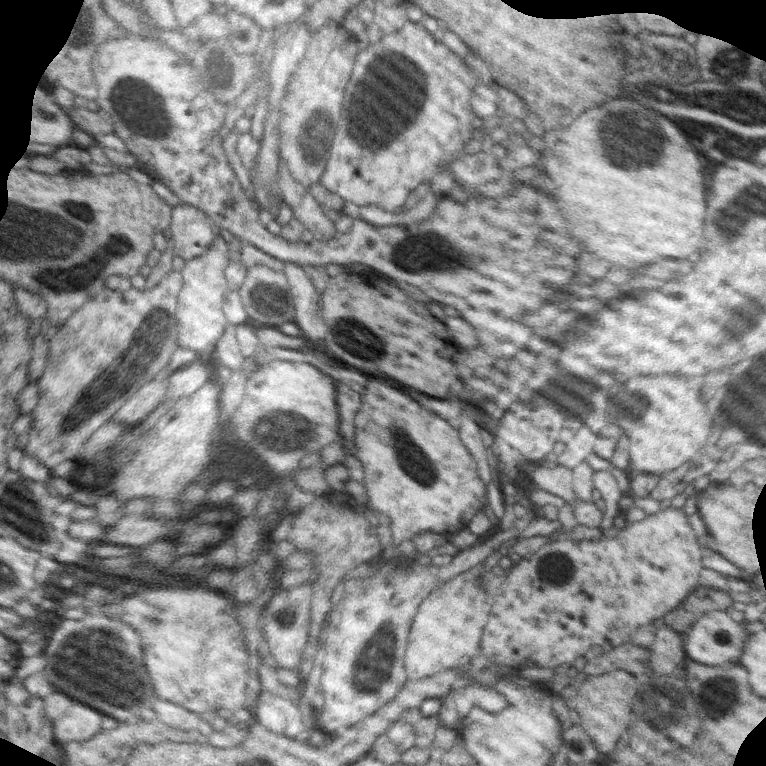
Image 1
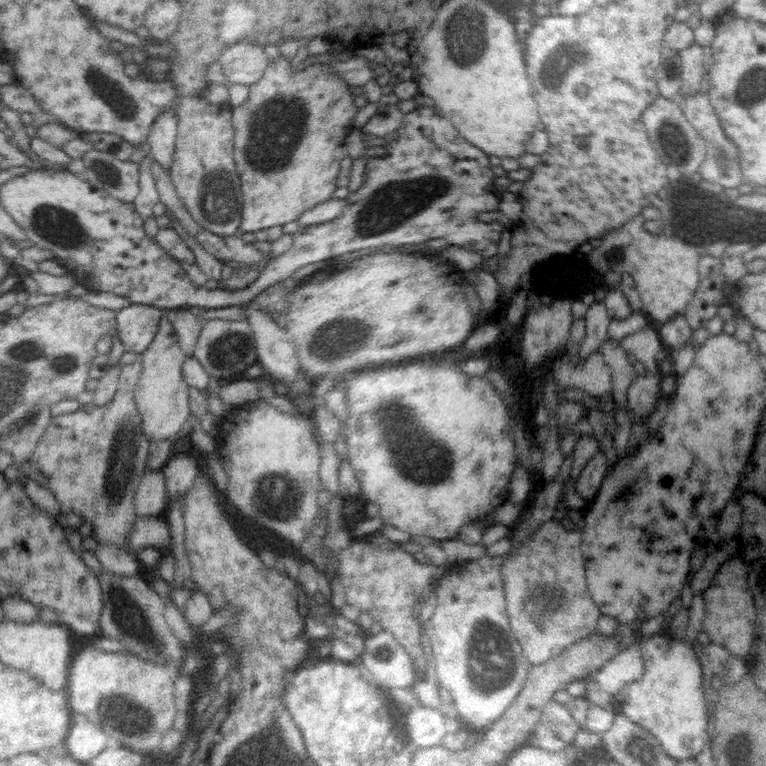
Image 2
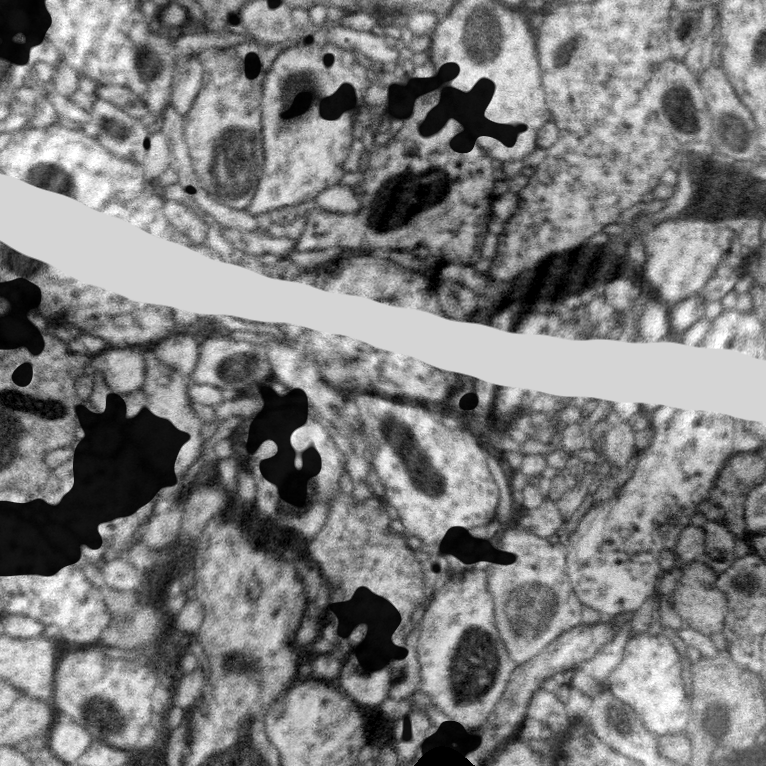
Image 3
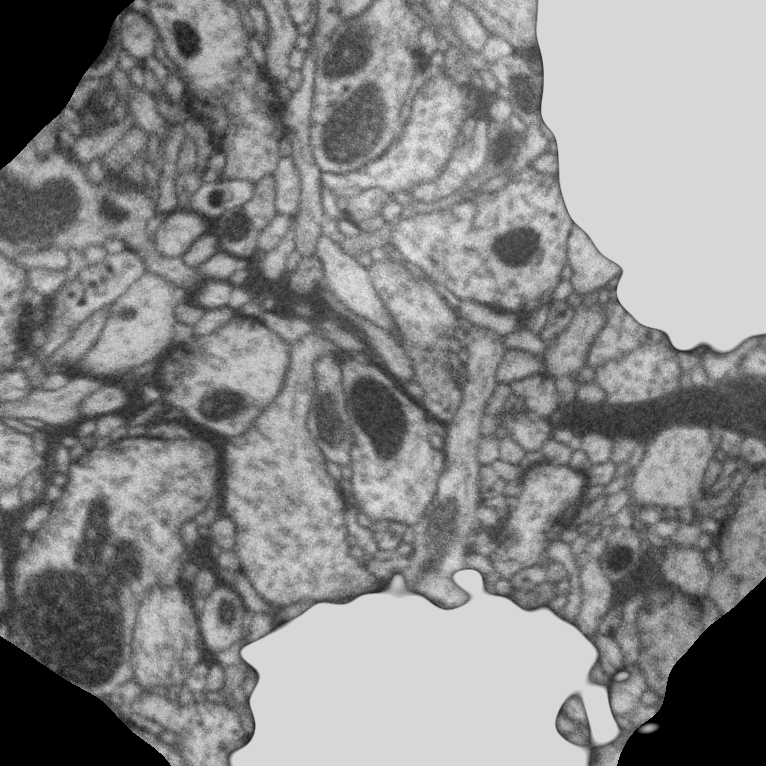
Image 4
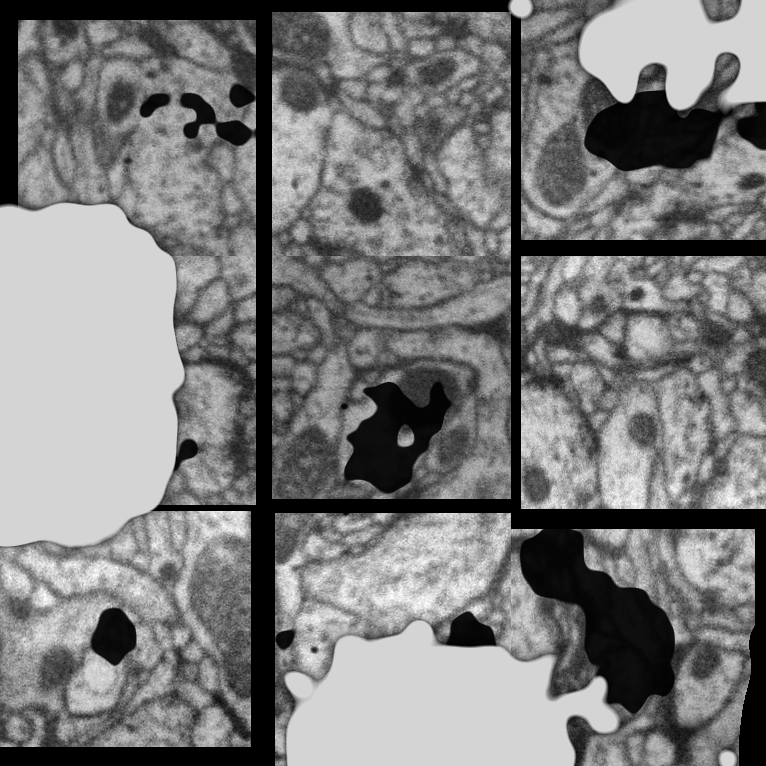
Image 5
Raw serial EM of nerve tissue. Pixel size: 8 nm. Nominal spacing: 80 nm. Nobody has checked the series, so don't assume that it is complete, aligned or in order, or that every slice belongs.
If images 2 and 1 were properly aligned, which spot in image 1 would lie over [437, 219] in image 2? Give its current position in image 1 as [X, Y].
[460, 291]

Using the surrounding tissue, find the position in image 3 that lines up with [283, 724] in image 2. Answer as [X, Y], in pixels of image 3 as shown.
[255, 743]

